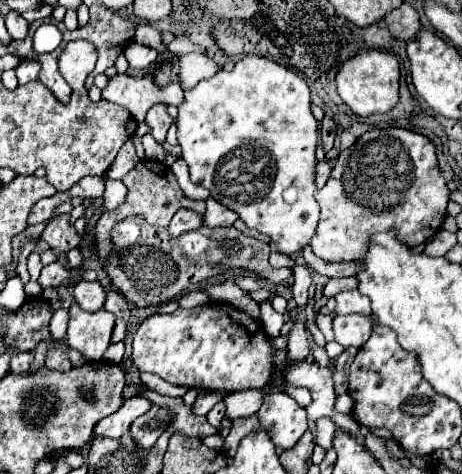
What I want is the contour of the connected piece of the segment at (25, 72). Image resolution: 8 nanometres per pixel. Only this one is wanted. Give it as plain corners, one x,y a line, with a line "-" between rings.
20,59
20,63
16,65
16,77
18,77
18,85
26,85
30,81
36,81
40,75
42,65
36,59

